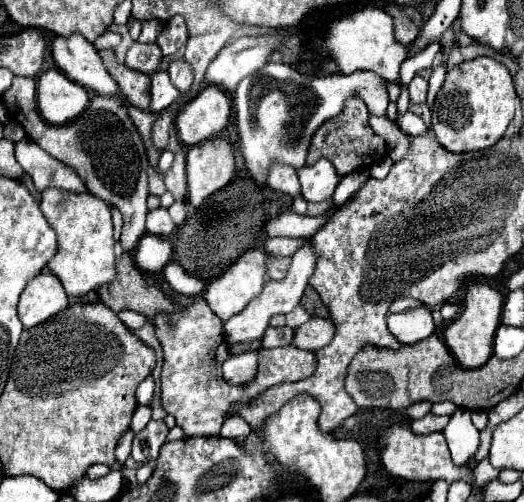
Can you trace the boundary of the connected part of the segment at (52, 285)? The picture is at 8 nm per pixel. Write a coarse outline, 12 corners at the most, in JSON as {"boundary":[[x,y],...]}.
{"boundary":[[58,277],[28,281],[18,317],[28,329],[64,311],[68,297]]}

